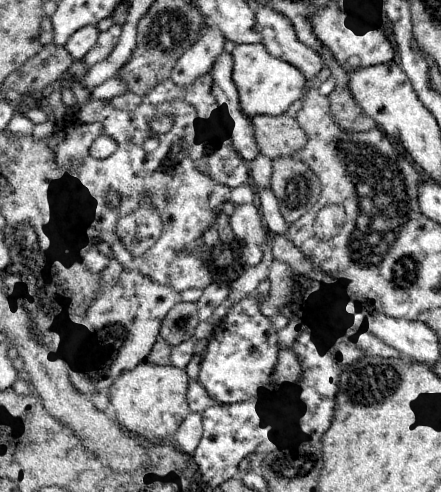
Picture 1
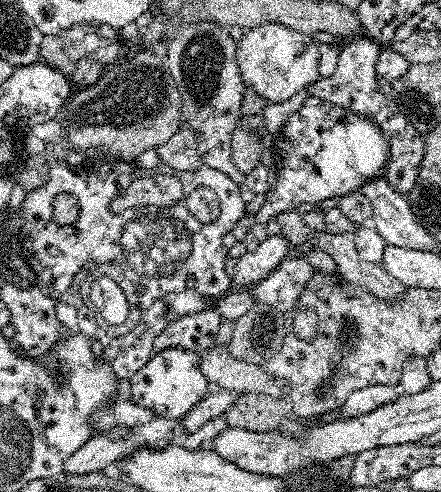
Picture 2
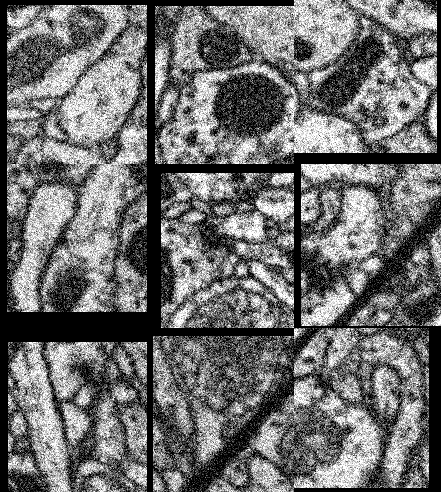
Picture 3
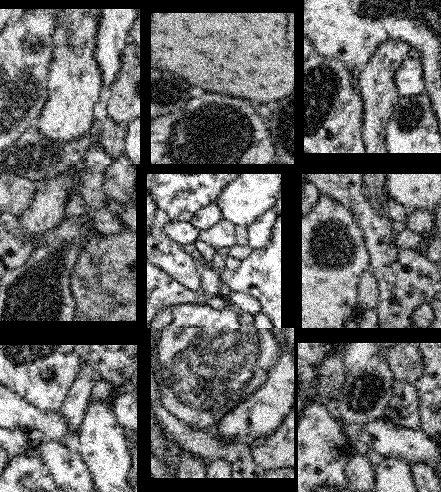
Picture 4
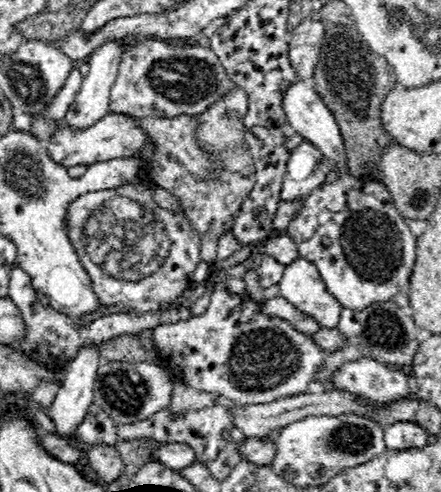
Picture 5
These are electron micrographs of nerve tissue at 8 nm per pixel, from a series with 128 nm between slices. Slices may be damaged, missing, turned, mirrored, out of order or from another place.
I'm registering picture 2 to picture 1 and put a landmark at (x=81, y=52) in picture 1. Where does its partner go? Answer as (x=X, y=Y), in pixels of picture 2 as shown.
(x=7, y=306)

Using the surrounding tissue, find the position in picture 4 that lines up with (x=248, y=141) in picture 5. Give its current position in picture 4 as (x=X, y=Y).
(x=95, y=245)

